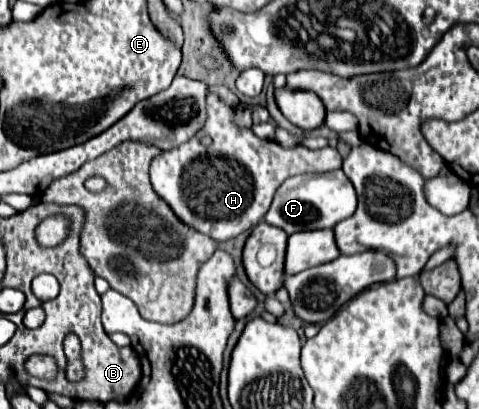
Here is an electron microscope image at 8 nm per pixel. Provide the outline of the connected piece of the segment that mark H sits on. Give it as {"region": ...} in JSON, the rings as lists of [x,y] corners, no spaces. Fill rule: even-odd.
{"region":[[[207,95],[207,121],[205,121],[203,129],[189,141],[181,143],[179,147],[161,151],[161,155],[157,155],[149,167],[149,177],[151,177],[151,185],[153,185],[155,193],[173,209],[173,213],[177,217],[181,217],[181,221],[185,225],[211,237],[217,243],[235,239],[243,231],[253,229],[265,217],[265,213],[271,205],[273,193],[287,177],[301,175],[301,173],[335,171],[335,169],[341,169],[341,163],[343,163],[343,157],[333,147],[323,147],[323,149],[311,151],[303,145],[297,145],[297,147],[285,149],[275,141],[259,139],[251,129],[237,129],[233,123],[233,113],[235,113],[233,107],[225,105],[217,95]],[[203,135],[211,135],[213,143],[209,147],[203,147],[199,143],[199,139]]]}

